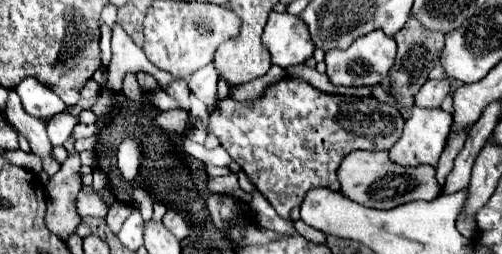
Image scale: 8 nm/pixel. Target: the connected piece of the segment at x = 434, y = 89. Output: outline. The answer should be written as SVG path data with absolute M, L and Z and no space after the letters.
M427 80L425 86L415 96L415 106L419 108L439 108L443 98L449 94L449 80Z

